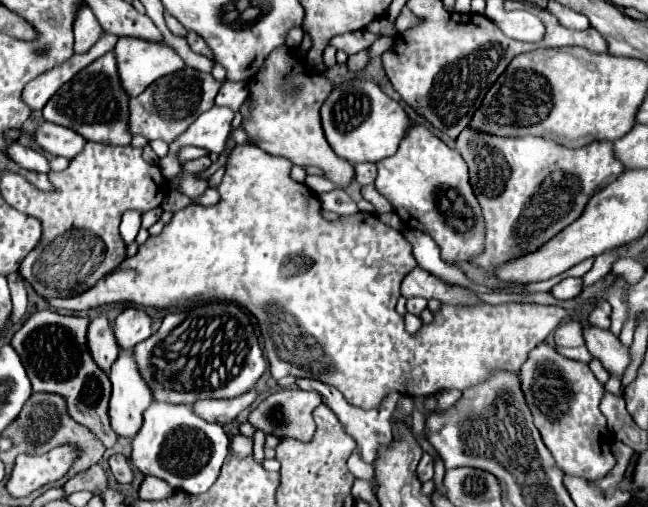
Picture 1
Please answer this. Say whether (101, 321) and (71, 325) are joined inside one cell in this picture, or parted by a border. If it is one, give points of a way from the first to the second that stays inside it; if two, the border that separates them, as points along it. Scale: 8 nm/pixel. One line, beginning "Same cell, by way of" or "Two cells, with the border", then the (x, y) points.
Two cells, with the border (92, 318), (87, 333), (88, 348), (91, 350), (92, 358), (95, 358), (96, 364), (103, 368), (104, 372), (109, 373)

